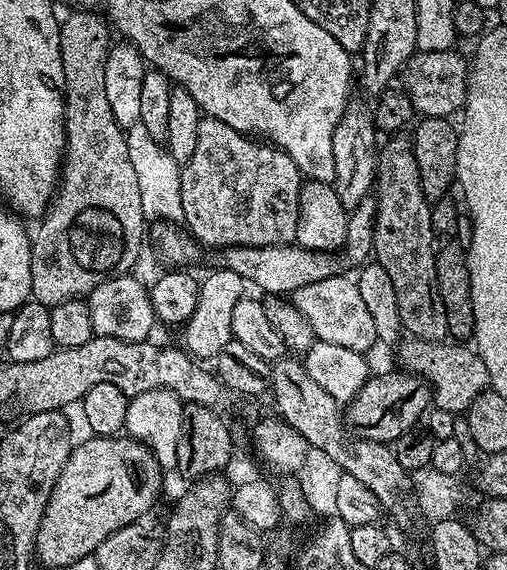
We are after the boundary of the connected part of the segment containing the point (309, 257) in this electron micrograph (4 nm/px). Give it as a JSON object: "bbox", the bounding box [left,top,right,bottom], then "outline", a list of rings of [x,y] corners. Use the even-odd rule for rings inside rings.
{"bbox":[221,196,378,296],"outline":[[[368,196],[352,208],[346,224],[346,244],[340,252],[309,250],[297,244],[289,246],[228,246],[221,251],[221,265],[236,272],[247,283],[266,286],[270,296],[290,296],[304,284],[316,284],[316,280],[328,280],[345,275],[349,266],[358,268],[374,253],[374,225],[378,199]]]}

